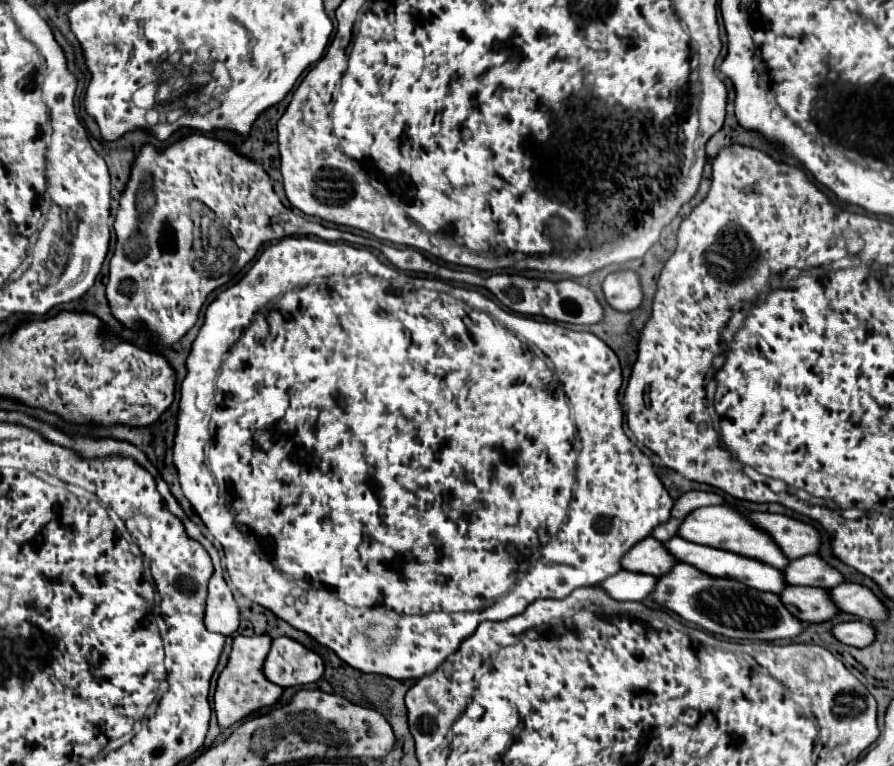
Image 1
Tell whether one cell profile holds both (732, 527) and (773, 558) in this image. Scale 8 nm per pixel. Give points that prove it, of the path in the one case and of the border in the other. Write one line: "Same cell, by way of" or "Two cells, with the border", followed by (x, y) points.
Same cell, by way of (755, 538)

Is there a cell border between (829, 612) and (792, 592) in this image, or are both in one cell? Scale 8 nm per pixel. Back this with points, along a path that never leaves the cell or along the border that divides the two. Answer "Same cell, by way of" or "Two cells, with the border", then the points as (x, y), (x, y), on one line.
Same cell, by way of (823, 606)

